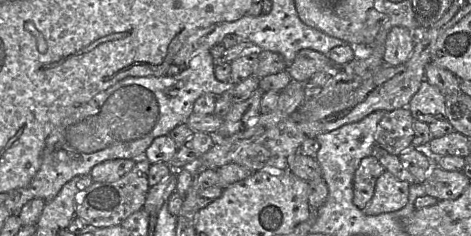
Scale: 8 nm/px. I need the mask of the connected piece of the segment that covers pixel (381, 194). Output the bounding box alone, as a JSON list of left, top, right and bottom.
[362,170,409,215]

